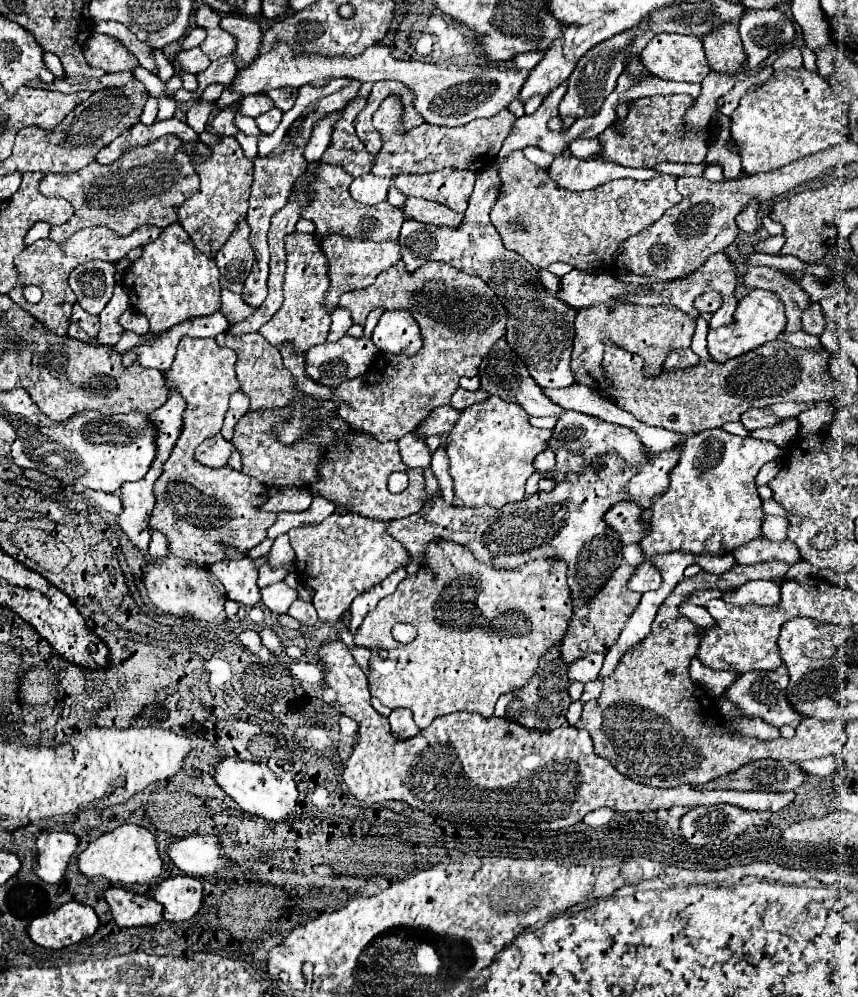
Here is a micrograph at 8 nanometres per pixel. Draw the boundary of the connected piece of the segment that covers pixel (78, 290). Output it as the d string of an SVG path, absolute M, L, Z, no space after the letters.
M88 260L72 270L70 288L78 304L92 316L98 316L114 292L114 264Z

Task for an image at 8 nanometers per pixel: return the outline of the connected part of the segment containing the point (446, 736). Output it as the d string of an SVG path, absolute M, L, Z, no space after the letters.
M328 642L324 646L320 646L318 650L318 656L320 656L320 662L324 662L324 684L330 686L334 692L336 692L336 704L340 708L340 714L352 718L358 722L358 740L356 740L356 746L352 750L352 756L348 758L346 766L344 766L344 784L350 792L350 796L358 798L360 802L364 802L366 806L374 806L374 804L382 804L386 800L400 800L400 802L406 802L410 804L412 808L416 808L418 812L426 814L426 816L436 816L432 820L448 820L448 824L460 824L460 830L464 832L464 840L466 840L466 858L472 858L472 856L520 856L520 858L558 858L558 856L572 856L572 858L590 858L590 856L622 856L622 858L628 858L628 856L648 856L648 850L650 850L650 844L654 844L654 838L626 838L626 836L614 836L614 838L602 838L604 832L600 830L594 830L594 828L588 828L582 824L582 818L592 812L592 810L598 810L598 806L610 806L610 810L616 810L616 812L628 812L628 810L634 810L638 812L645 812L648 809L656 811L659 809L668 810L670 806L712 806L712 804L732 804L732 806L740 806L740 808L746 808L746 810L752 811L768 811L778 812L782 810L786 804L790 804L794 800L794 792L736 792L736 790L700 790L696 792L692 786L680 786L680 788L668 788L668 790L658 790L658 788L652 788L652 786L644 786L644 784L636 784L632 782L630 778L622 776L608 760L600 758L594 754L594 748L592 748L592 740L588 736L588 732L584 730L578 730L574 726L560 726L552 732L536 732L536 730L528 730L528 728L520 728L520 724L516 722L510 722L510 720L498 720L498 718L490 718L490 720L484 720L480 716L470 716L470 712L454 712L454 714L448 714L448 716L438 716L436 720L432 720L432 728L422 728L414 738L410 740L404 740L404 742L398 742L392 738L392 732L390 732L390 726L388 726L388 718L380 716L372 704L370 704L370 696L368 696L368 680L366 680L366 674L362 672L362 668L356 664L354 656L350 654L348 646L344 642Z

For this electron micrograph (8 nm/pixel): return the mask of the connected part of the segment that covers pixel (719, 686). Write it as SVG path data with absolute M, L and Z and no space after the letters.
M694 658L692 666L690 666L690 676L698 686L702 686L708 692L714 692L716 696L720 696L726 688L730 688L730 684L740 674L738 672L726 672L726 670L710 670L698 658Z

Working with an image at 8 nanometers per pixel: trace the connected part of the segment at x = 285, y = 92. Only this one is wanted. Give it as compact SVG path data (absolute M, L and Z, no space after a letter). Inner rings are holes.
M282 88L282 90L272 90L272 92L266 92L268 98L274 100L274 106L282 112L288 112L292 106L294 106L294 100L298 96L298 90L294 88Z

